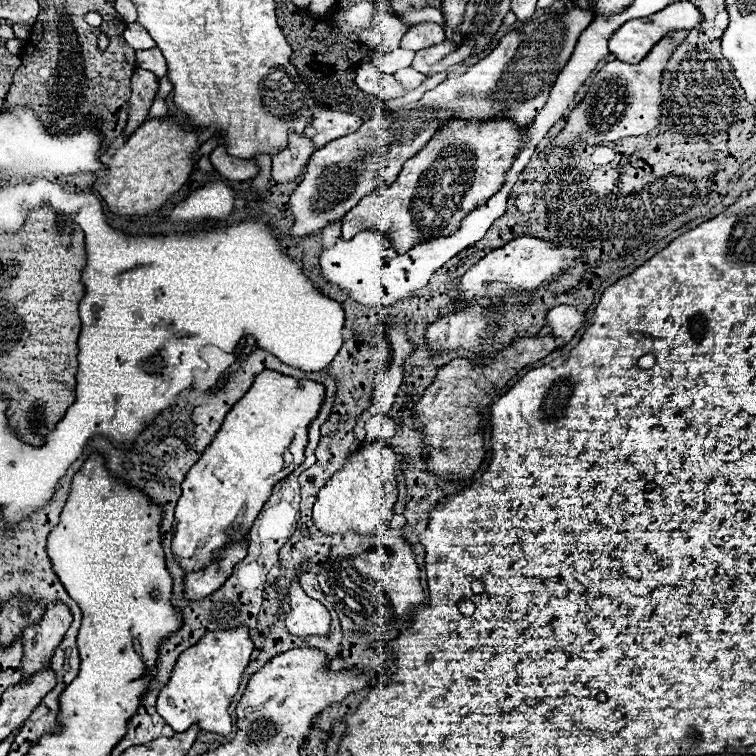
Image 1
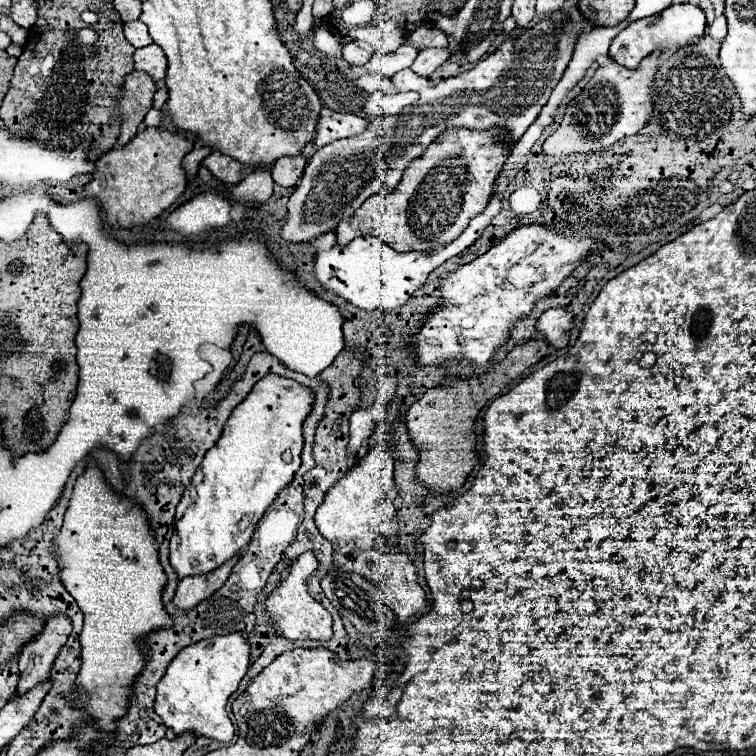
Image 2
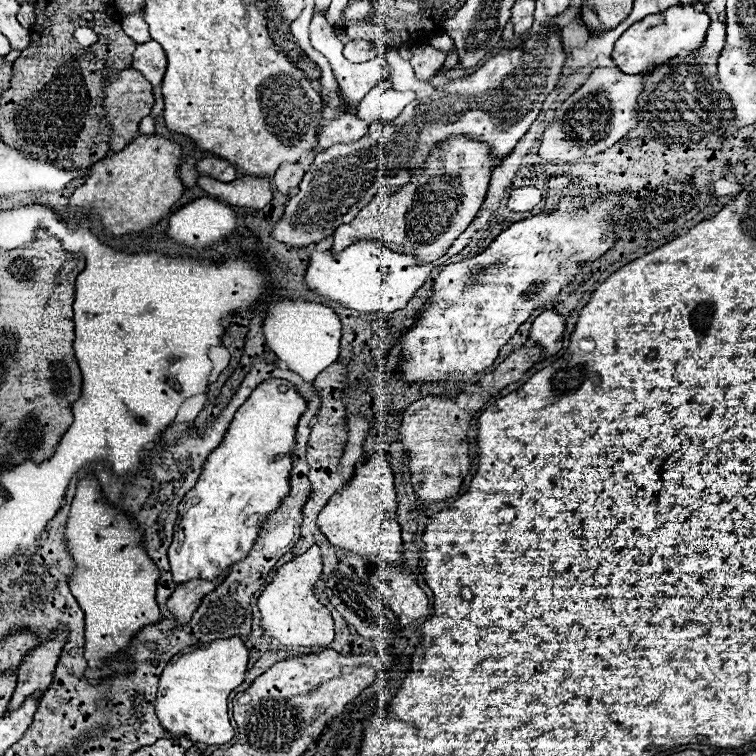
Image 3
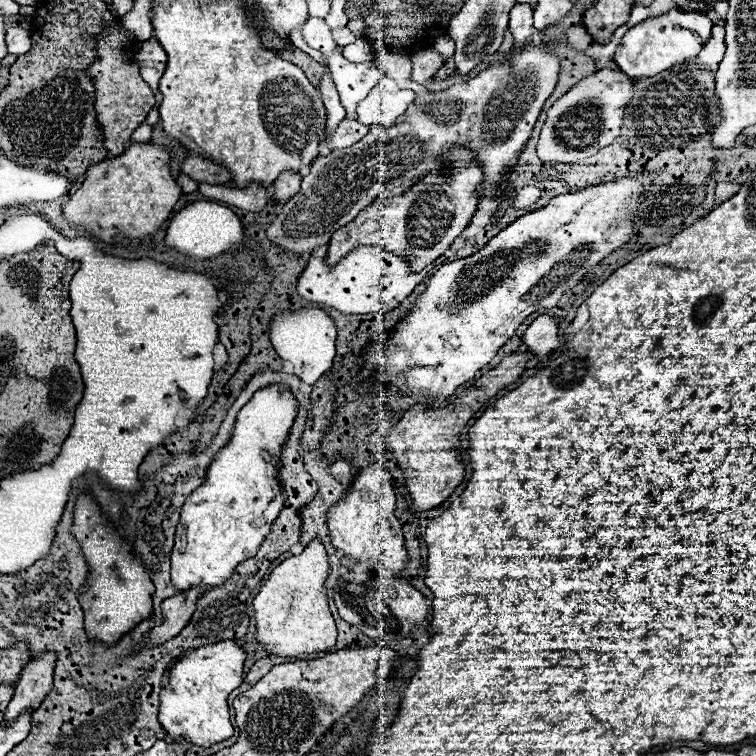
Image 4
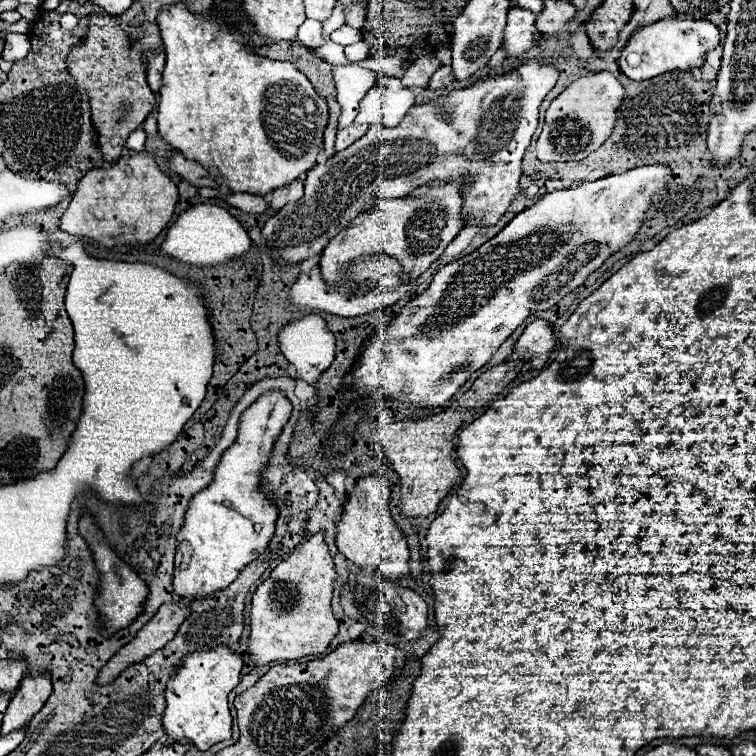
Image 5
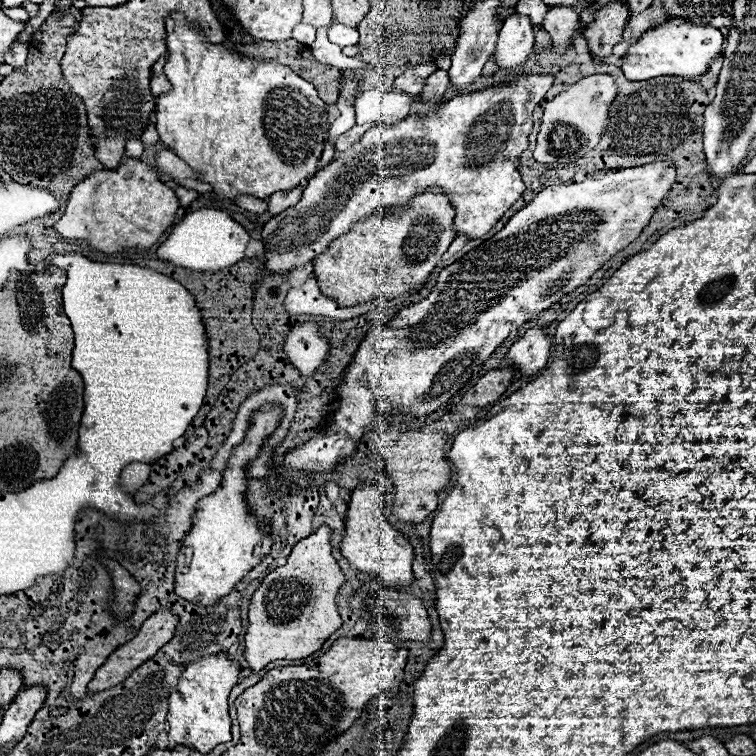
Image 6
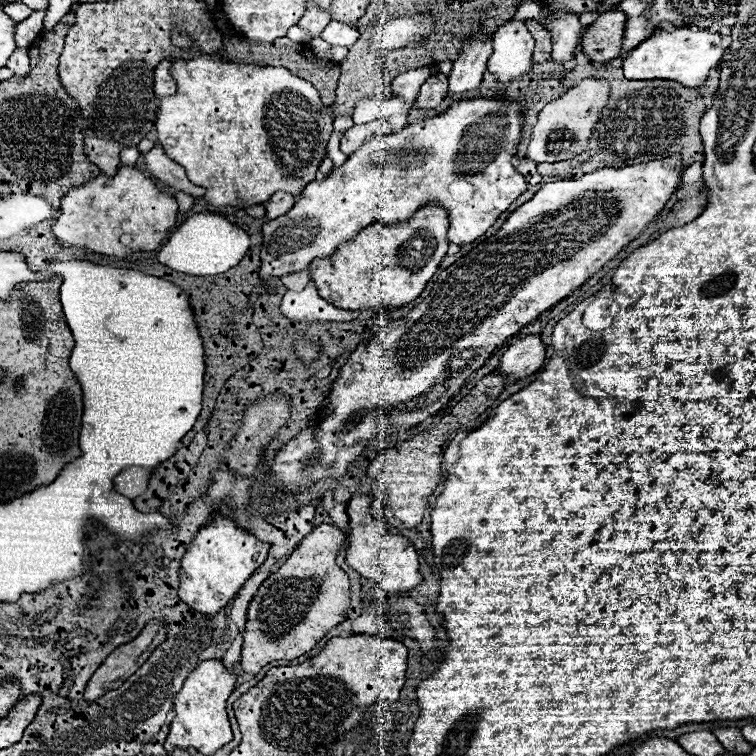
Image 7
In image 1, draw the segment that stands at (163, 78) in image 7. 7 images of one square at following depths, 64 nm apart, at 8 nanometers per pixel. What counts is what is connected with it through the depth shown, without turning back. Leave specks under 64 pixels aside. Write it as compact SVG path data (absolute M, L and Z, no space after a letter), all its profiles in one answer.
M158 48L136 52L136 62L138 62L138 68L150 70L150 72L154 72L158 78L166 76L166 72L168 72L168 66L166 66L166 58L162 56L162 52L160 52Z

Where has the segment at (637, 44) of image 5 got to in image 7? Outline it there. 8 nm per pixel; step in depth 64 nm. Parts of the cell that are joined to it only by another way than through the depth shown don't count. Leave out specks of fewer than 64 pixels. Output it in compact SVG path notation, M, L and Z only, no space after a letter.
M676 26L674 30L658 30L640 42L628 58L624 58L624 76L628 80L676 80L684 86L698 88L706 78L710 68L714 68L722 60L722 36L712 34L708 30L690 30Z

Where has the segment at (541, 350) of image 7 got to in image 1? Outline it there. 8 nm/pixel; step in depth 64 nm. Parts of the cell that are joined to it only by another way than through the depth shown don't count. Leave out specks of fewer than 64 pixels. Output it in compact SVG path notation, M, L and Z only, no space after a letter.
M560 304L548 312L548 326L552 328L550 334L554 334L562 344L570 342L574 334L584 326L586 318L584 312L580 312L576 306L570 304Z

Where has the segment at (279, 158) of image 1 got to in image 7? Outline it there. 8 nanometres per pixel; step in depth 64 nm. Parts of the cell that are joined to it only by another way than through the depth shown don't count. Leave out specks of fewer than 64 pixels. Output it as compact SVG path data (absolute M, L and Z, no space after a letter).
M278 192L274 194L268 204L266 204L266 218L272 220L272 218L278 218L282 214L286 214L292 206L296 204L296 196L288 194L288 192Z

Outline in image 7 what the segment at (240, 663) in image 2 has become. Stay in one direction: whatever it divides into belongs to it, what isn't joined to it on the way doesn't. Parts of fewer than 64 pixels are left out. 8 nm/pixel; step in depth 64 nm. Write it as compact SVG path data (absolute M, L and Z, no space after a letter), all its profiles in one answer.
M222 660L200 662L184 680L182 690L174 698L174 718L170 724L168 738L164 742L166 752L174 748L194 748L200 754L214 754L226 742L232 740L232 730L226 714L226 700L236 684L236 674L230 672Z

